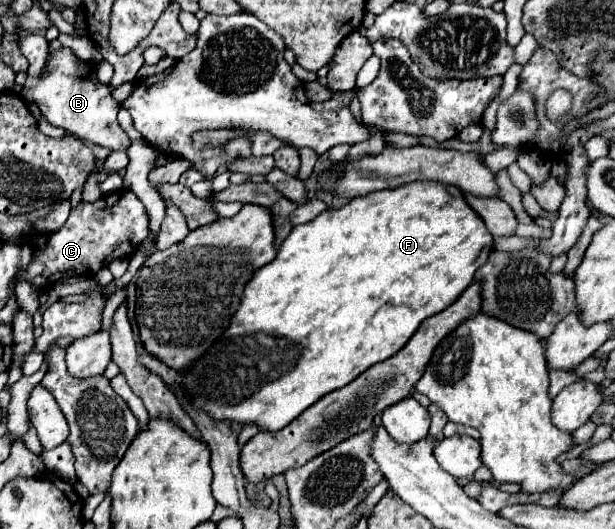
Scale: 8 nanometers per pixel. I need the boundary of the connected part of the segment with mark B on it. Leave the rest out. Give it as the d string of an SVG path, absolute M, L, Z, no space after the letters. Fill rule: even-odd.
M69 48L53 52L53 66L49 66L49 74L45 74L45 78L27 77L23 84L23 98L27 102L35 102L49 124L63 128L79 140L97 144L111 152L125 152L131 146L129 136L117 122L119 102L113 100L109 86L97 80L95 64L79 64Z

